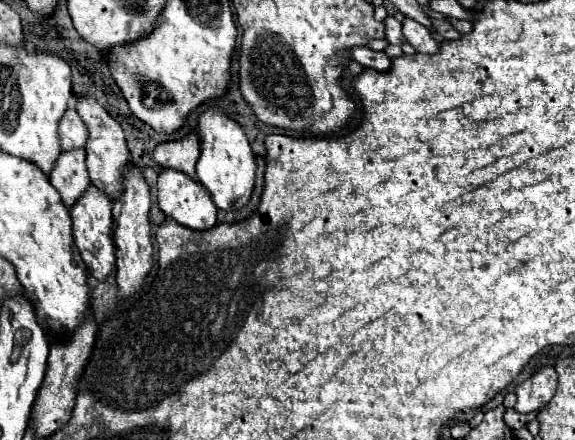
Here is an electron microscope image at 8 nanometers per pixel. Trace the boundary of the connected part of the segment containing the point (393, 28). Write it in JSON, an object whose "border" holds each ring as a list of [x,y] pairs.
{"border":[[[386,17],[384,19],[384,25],[386,25],[386,41],[392,43],[392,45],[402,45],[406,39],[402,35],[402,23],[396,21],[394,17]]]}

